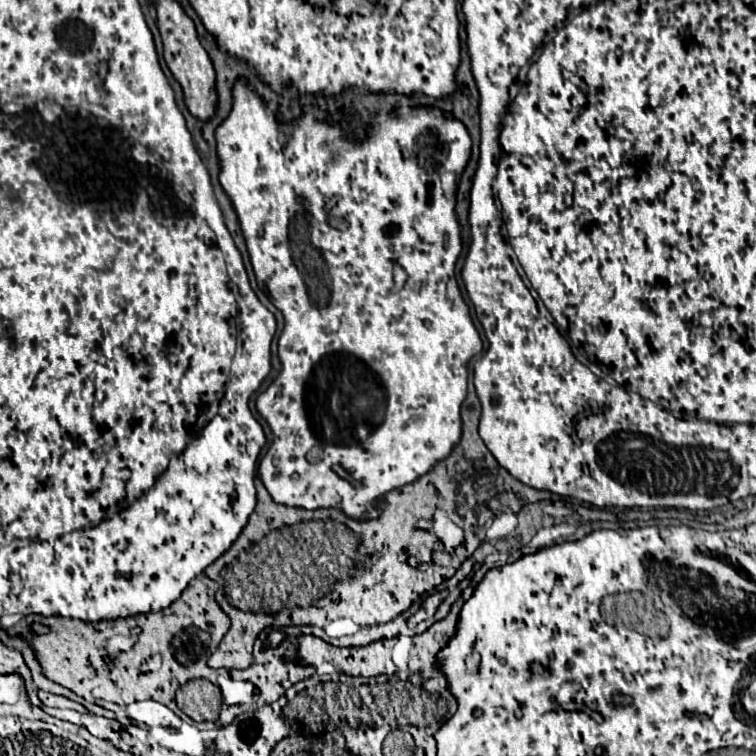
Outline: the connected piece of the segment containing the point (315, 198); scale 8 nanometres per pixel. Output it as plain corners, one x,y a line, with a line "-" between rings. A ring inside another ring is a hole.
235,79
233,89
231,89
231,95
233,95
231,111
229,111
227,119
221,121
221,125
215,129
217,157
219,157
219,165
221,165
221,169
219,169
219,183
221,183
223,191
227,193
227,197
231,199
233,209
235,209
235,213
237,213
237,219
239,219
239,225
241,225
241,231
243,231
243,237
245,237
245,243
247,243
247,249
249,249
249,257
251,257
251,263
253,263
253,269
255,269
255,275
257,275
259,289
269,297
269,301
271,301
271,303
283,313
283,317
285,317
285,327
283,327
283,333
281,333
281,337
279,337
281,373
279,373
279,377
277,377
277,379
275,379
275,381
273,381
273,383
257,397
257,403
255,403
259,415
267,421
267,425
271,427
271,431
273,431
273,435
275,435
275,439
273,439
273,443
271,443
267,455
265,455
265,457
261,459
261,463
259,463
259,477
261,477
265,489
269,491
269,495
273,497
273,501
279,503
279,505
301,507
301,509
309,509
309,511
315,511
315,509
339,509
339,511
343,511
347,517
353,517
353,519
357,519
357,521
377,519
377,517
381,515
381,511
379,511
377,507
379,507
381,499
385,497
385,493
389,493
389,491
393,491
393,489
397,489
397,487
403,487
403,485
407,485
407,483
413,483
413,481
419,479
421,475
429,473
429,471
437,465
437,461
443,461
443,459
453,451
453,445
457,445
457,441
461,441
461,405
463,405
463,401
465,401
465,397
467,397
467,377
469,377
467,365
469,365
471,357
475,357
477,353
481,353
483,341
481,341
477,329
473,327
473,321
471,321
471,315
469,315
469,307
467,307
467,303
463,301
461,291
459,291
459,285
457,285
457,279
455,279
455,263
457,263
459,253
461,253
461,225
459,225
459,221
457,221
455,201
449,201
449,199
441,193
441,173
443,173
443,171
455,171
455,173
461,173
461,171
467,167
467,161
469,161
469,157
471,157
471,135
469,135
467,127
463,125
463,121
445,117
441,109
435,109
435,107
423,107
423,105
419,105
419,107
399,105
397,109
393,109
393,111
389,111
389,113
385,113
385,115
369,115
369,117
365,119
365,125
367,125
367,135
365,135
365,139
363,139
363,141
351,141
351,139
349,139
349,133
347,133
347,129
345,129
345,125
343,125
343,121
345,121
347,115
349,115
349,111
345,111
345,109
337,109
337,111
333,111
333,113
329,113
329,111
319,111
319,109
317,109
317,115
313,115
313,113
303,113
303,115
295,121
295,125
289,125
289,127
287,127
287,125
279,125
279,121
277,121
277,117
275,117
275,111
269,109
267,103
259,97
259,93
257,93
255,89
249,87
249,81
247,81
247,79
-
395,267
403,269
405,279
401,279
401,281
395,279
-
319,361
323,363
323,367
319,369
319,373
323,375
323,371
325,371
325,381
323,381
323,389
317,391
317,387
315,387
315,365
317,365
-
333,371
341,371
341,379
335,379
337,373
333,373

